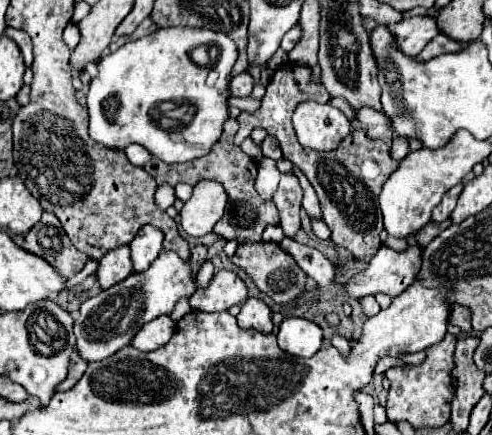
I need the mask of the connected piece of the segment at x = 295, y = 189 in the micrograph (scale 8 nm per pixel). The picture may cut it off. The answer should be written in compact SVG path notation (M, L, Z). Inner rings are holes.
M282 175L280 185L274 193L274 205L280 213L280 225L286 237L296 237L300 229L300 207L302 207L302 187L296 175Z

